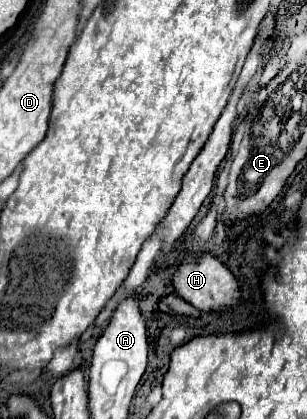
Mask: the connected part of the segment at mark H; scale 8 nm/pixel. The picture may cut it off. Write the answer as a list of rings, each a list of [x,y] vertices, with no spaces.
[[[210,251],[200,253],[200,255],[186,253],[184,261],[178,265],[178,269],[172,275],[172,287],[184,301],[188,301],[190,305],[194,305],[200,311],[218,311],[218,309],[230,307],[238,301],[238,283],[234,279],[234,275]]]

